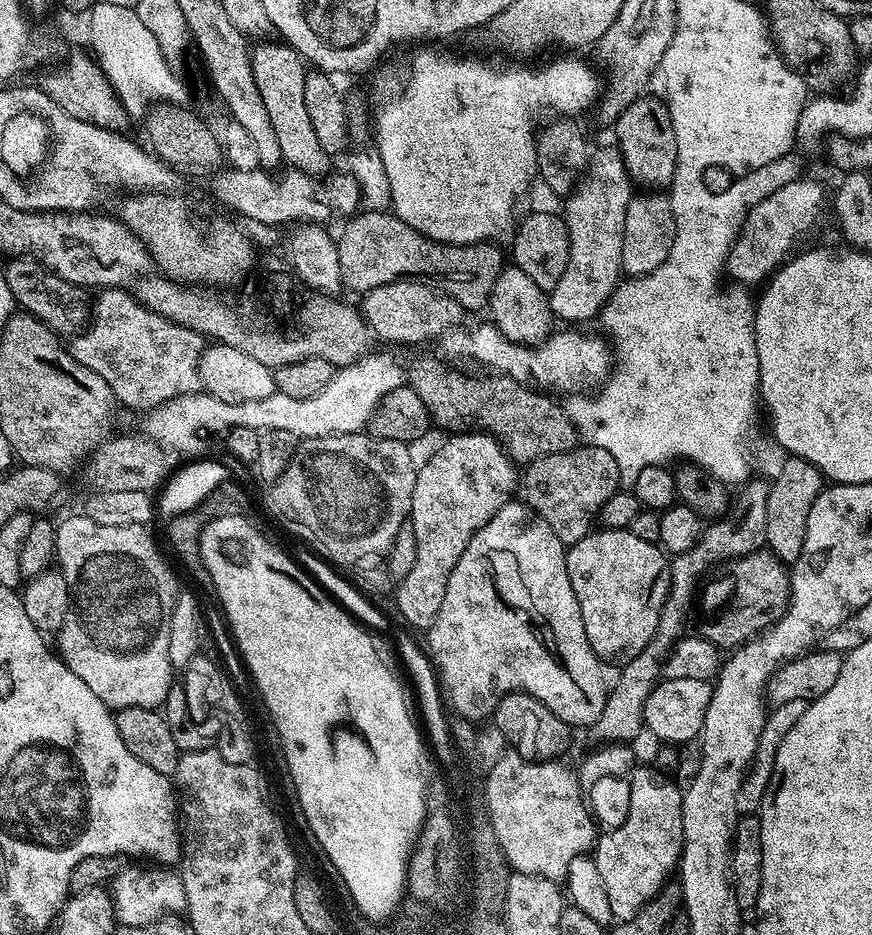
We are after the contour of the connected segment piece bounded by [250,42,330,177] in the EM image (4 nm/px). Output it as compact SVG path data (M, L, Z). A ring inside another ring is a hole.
M275 43L260 44L257 48L255 45L251 49L254 86L258 86L258 94L266 105L270 127L274 129L274 138L278 138L278 150L282 150L283 163L289 169L320 177L329 171L330 153L319 145L306 111L306 61L290 45Z

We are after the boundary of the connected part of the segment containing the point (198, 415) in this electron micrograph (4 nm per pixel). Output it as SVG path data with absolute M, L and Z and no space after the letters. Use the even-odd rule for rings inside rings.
M384 352L365 354L352 364L337 367L330 382L314 394L314 398L290 398L290 394L275 392L270 398L258 398L258 402L222 402L207 394L194 394L163 404L158 410L160 421L156 424L155 439L177 454L185 452L188 458L196 458L215 432L227 433L230 428L246 426L262 433L266 430L290 430L297 438L309 440L315 436L337 436L343 432L358 432L367 429L368 419L374 414L378 402L390 390L403 388L406 372L392 356Z

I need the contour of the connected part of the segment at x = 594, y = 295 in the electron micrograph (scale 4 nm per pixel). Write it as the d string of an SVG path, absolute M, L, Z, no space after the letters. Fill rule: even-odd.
M616 162L613 168L607 168L604 164L593 163L590 171L580 181L576 191L567 199L562 215L564 225L568 227L570 238L570 258L566 266L566 274L558 278L558 286L554 286L552 292L547 293L548 311L558 321L560 320L592 320L601 315L605 304L612 296L616 285L621 283L622 269L622 242L626 230L626 210L628 203L634 199L634 188L628 179L628 171L623 163Z

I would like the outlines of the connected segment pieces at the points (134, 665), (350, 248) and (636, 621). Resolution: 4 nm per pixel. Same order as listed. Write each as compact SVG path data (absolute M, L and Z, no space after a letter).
M86 515L68 516L56 524L56 558L72 595L66 622L60 627L58 655L65 666L98 698L113 710L122 708L155 708L164 703L174 682L170 662L170 614L172 601L178 595L176 580L164 561L158 545L152 541L149 529L143 524L134 526L98 526Z
M361 210L341 228L344 229L340 236L338 232L336 240L340 279L345 289L353 288L357 294L405 278L419 278L425 282L440 279L444 283L443 295L453 305L484 310L489 307L491 291L506 267L505 253L503 256L495 243L440 244L406 226L391 210Z
M605 527L602 532L596 531L589 531L588 535L567 549L566 574L570 574L570 586L574 586L578 610L582 610L582 626L586 626L586 638L594 654L602 662L608 663L609 660L615 666L623 666L654 638L664 599L668 596L670 560L659 543L646 542L627 528Z

